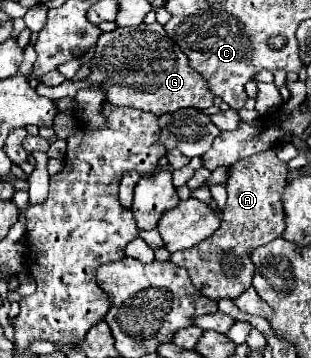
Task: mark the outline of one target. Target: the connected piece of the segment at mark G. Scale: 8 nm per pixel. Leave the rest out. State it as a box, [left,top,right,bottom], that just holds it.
[37,23,215,117]

